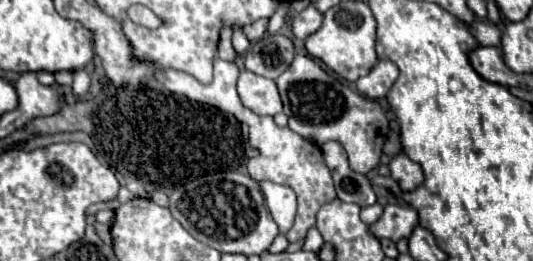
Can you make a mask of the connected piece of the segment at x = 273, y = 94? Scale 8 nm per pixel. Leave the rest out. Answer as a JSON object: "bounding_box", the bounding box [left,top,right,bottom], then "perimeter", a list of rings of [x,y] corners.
{"bounding_box":[238,71,282,115],"perimeter":[[[242,71],[238,79],[238,95],[242,103],[258,115],[276,115],[282,111],[282,101],[272,79]]]}

